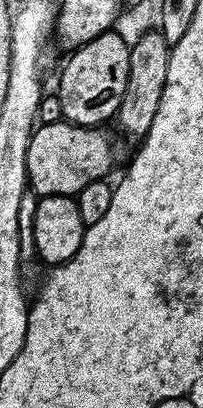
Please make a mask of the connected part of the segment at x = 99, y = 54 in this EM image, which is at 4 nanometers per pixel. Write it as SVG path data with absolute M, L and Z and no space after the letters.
M109 31L90 39L90 43L80 45L67 54L68 62L60 73L60 90L58 96L62 103L62 118L73 125L103 126L103 121L111 122L122 103L122 95L126 91L126 75L130 75L130 46L120 34Z

